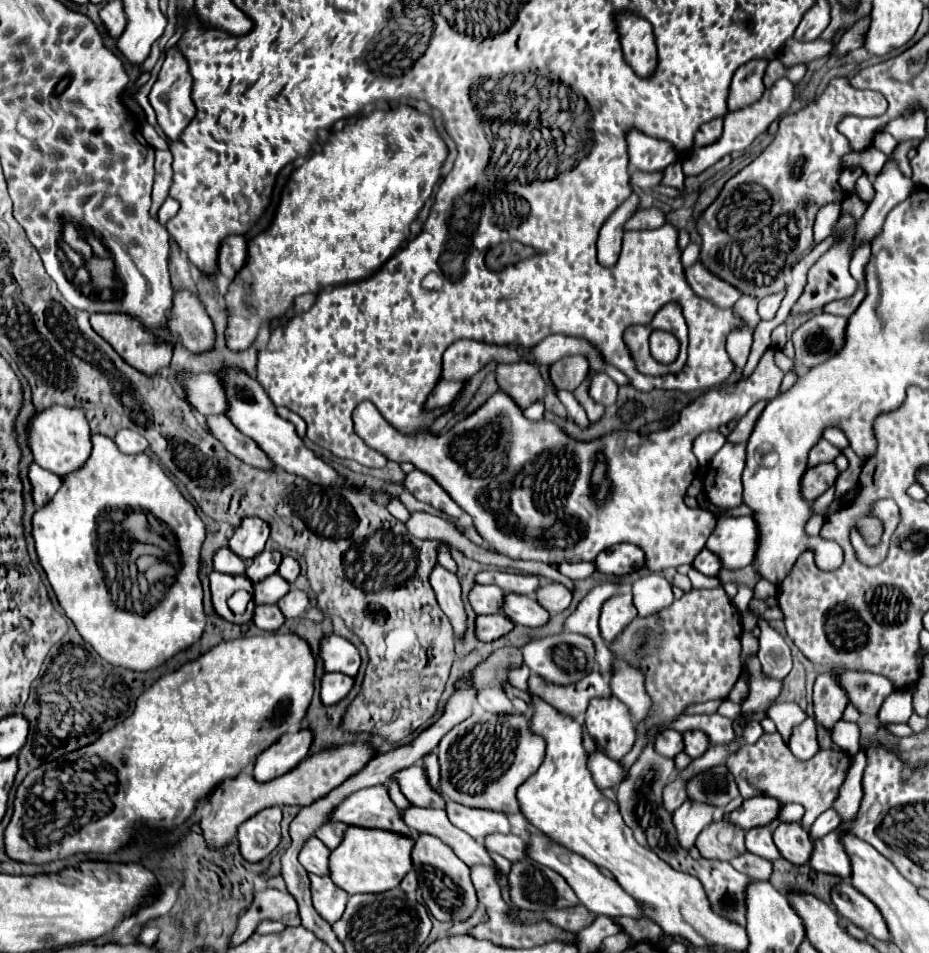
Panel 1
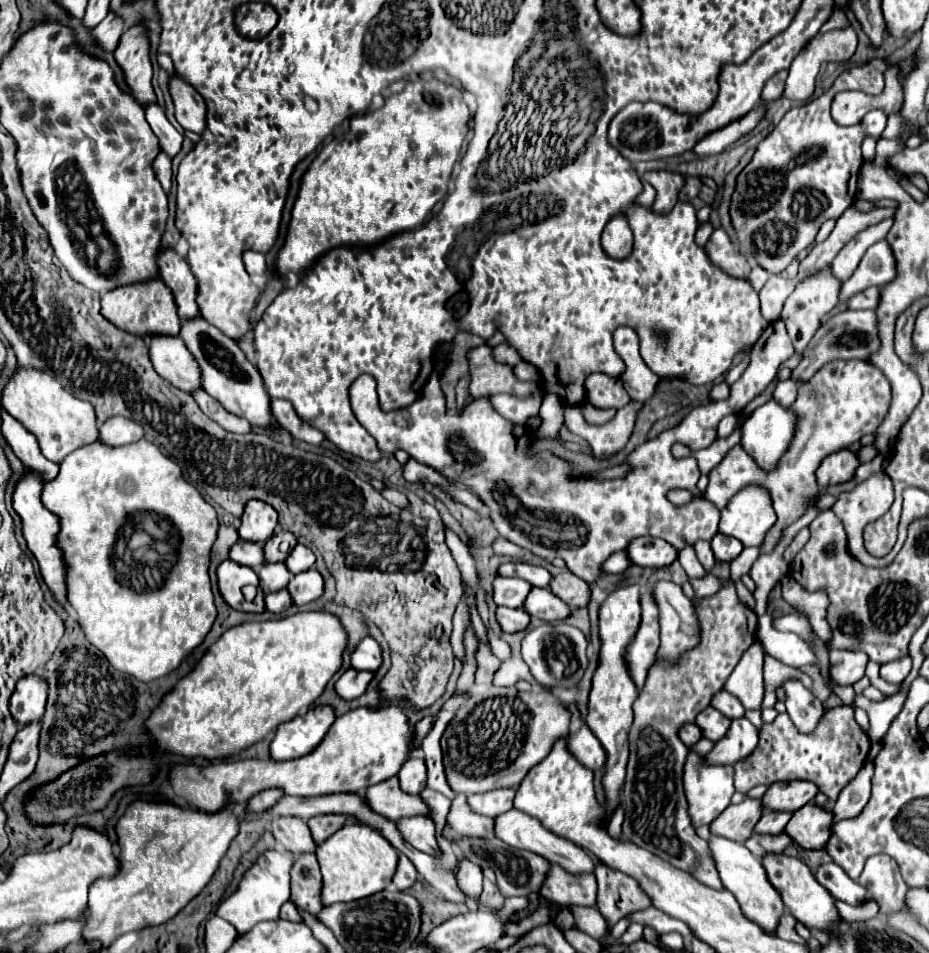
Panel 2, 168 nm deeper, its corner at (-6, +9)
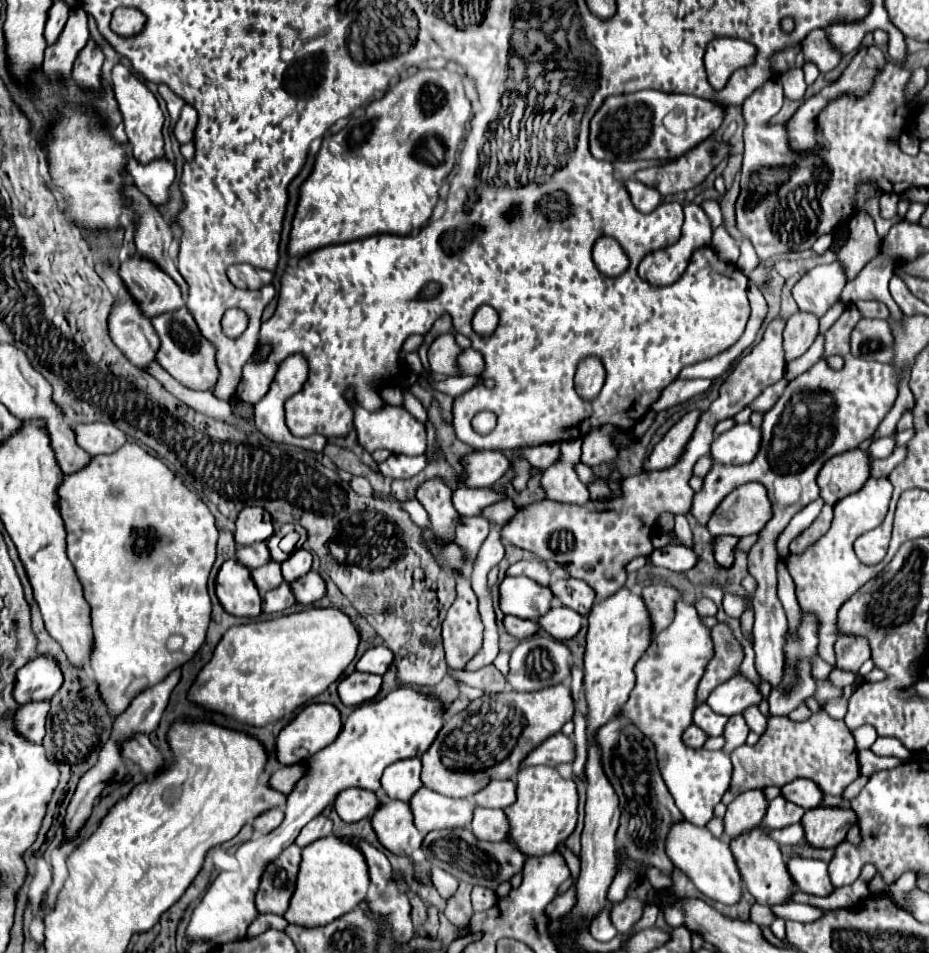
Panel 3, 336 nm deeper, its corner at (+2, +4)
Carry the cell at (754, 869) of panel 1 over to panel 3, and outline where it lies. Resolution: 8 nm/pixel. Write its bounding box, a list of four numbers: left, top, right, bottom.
[768,824,802,846]

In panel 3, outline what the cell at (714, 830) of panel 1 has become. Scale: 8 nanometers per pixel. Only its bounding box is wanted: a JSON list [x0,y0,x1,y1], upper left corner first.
[724,790,768,840]

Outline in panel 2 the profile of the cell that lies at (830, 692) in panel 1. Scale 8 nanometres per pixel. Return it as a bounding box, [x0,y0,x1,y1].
[830,649,868,685]

